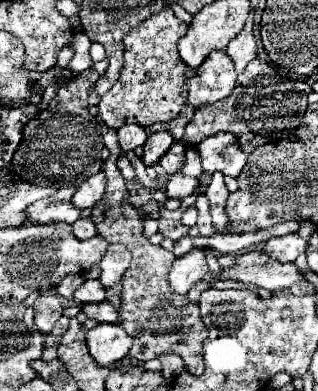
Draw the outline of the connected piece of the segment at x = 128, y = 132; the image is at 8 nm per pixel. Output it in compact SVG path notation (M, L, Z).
M127 124L127 126L119 128L117 134L119 134L119 144L121 144L123 152L133 152L133 150L141 148L147 140L145 130L137 124Z

